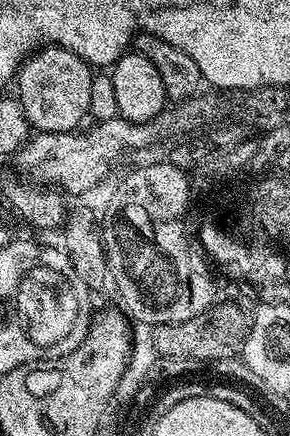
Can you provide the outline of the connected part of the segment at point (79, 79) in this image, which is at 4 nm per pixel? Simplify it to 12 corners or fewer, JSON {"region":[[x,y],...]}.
{"region":[[64,47],[23,64],[17,98],[36,132],[89,115],[91,64]]}

